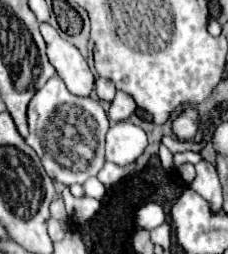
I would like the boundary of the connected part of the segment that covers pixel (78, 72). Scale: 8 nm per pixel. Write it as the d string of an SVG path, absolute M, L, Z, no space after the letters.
M41 24L41 34L47 42L49 62L55 66L59 78L65 86L77 96L89 96L95 84L95 78L87 66L83 54L67 40L63 40L51 24Z

